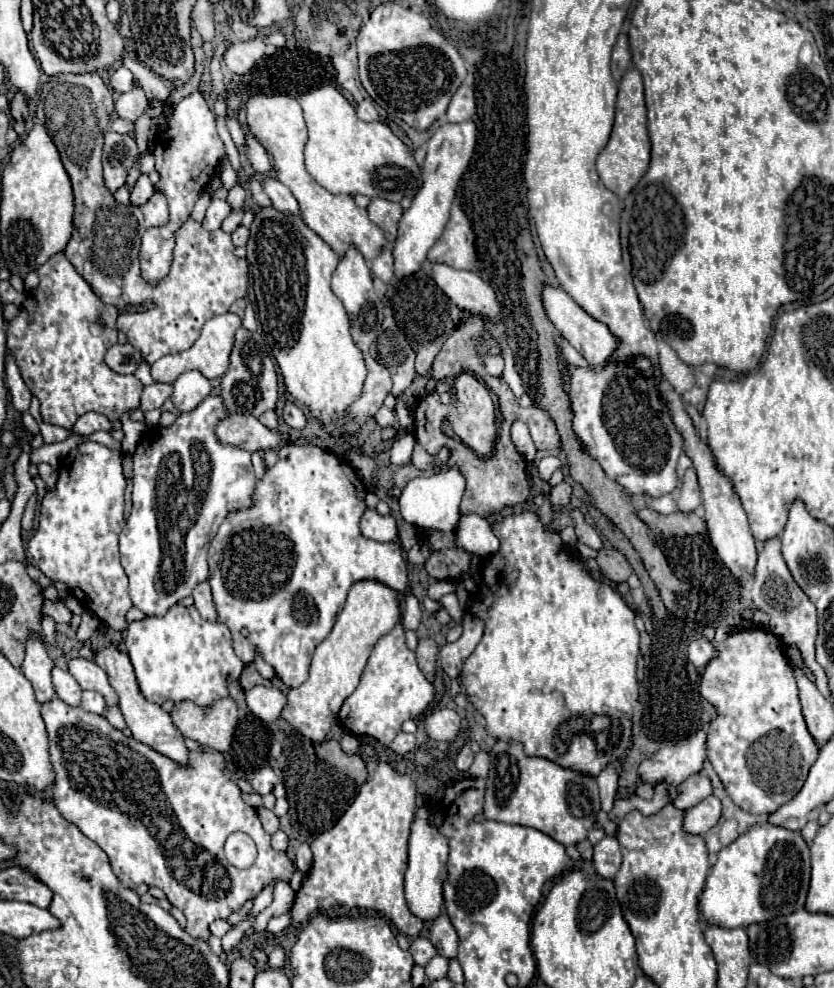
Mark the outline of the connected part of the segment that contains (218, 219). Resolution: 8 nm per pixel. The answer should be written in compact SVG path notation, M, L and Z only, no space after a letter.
M211 200L205 220L203 220L203 228L205 230L219 230L221 222L229 216L229 212L231 212L231 208L225 200Z

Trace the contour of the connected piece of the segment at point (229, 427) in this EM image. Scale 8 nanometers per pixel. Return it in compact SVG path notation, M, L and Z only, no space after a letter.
M231 414L219 420L215 426L215 436L219 438L219 442L239 446L247 452L275 448L287 442L285 436L271 432L255 416L247 416L247 414Z

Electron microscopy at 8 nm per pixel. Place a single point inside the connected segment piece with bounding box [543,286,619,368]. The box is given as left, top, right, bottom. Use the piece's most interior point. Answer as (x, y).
(588, 336)

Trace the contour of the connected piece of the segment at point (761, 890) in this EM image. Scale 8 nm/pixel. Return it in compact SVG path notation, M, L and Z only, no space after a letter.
M765 822L765 824L749 828L733 844L725 846L719 852L717 864L711 868L711 874L707 876L705 888L699 896L699 910L705 922L723 926L723 928L745 928L753 922L765 922L781 914L791 914L805 906L805 898L809 890L809 876L811 876L809 846L801 838L801 834L787 830L783 826Z

